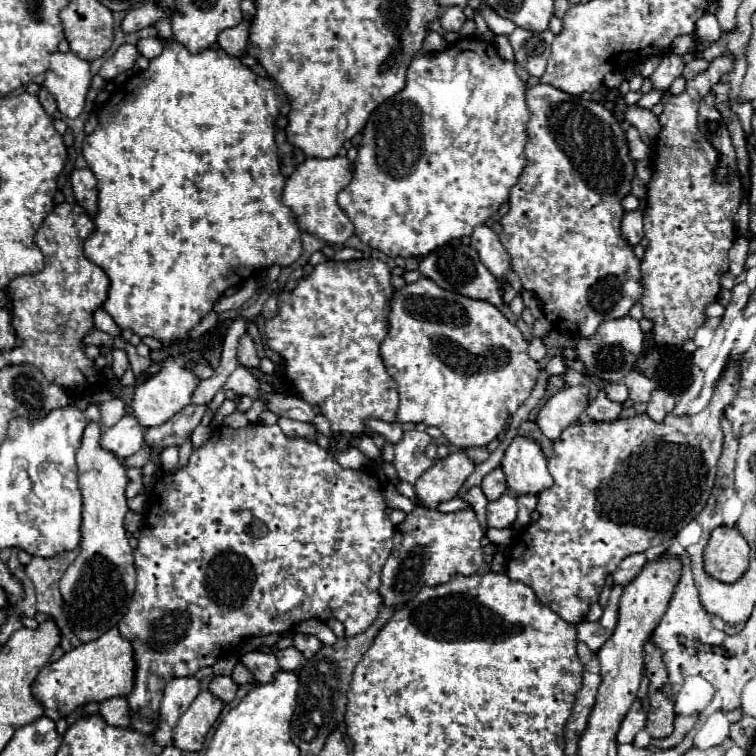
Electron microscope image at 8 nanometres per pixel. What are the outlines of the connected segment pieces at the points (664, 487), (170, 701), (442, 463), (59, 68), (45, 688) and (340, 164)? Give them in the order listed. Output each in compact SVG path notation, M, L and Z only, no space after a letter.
M730 362L716 380L712 400L708 406L692 416L670 414L664 422L654 422L648 414L634 418L620 418L614 422L586 422L568 426L554 442L554 454L548 458L548 470L554 484L538 494L536 510L540 518L528 526L512 544L506 564L506 574L530 586L540 602L550 606L562 620L578 624L594 602L608 574L628 556L644 552L650 546L672 540L688 522L692 522L712 492L716 478L716 464L722 452L720 418L736 394L740 380L740 364Z
M194 676L174 678L166 684L162 706L160 706L160 726L154 734L158 746L168 746L172 742L172 732L178 718L188 710L200 692L200 682Z
M462 450L436 460L434 466L428 468L414 484L418 504L436 510L440 502L456 498L462 482L472 474L472 470L474 462Z
M52 52L48 62L50 66L44 72L44 88L56 98L58 110L64 116L76 118L84 108L90 88L90 64L74 52Z
M118 628L108 630L98 640L80 644L66 652L60 660L44 666L32 684L32 694L44 708L44 714L52 720L68 716L78 706L88 702L104 702L116 696L128 696L134 686L134 660L132 646L124 640Z
M336 156L330 160L306 158L304 166L296 166L296 174L292 174L292 178L286 180L282 190L282 204L294 212L298 228L302 232L314 234L328 244L342 246L354 234L354 224L342 212L336 198L338 192L350 184L350 180L352 180L352 162L346 156Z

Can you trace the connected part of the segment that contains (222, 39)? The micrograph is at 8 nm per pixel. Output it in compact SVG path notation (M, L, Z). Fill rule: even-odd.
M242 20L238 26L224 30L218 36L218 44L222 50L226 50L226 54L242 58L246 54L246 46L248 46L248 34L250 34L250 22Z

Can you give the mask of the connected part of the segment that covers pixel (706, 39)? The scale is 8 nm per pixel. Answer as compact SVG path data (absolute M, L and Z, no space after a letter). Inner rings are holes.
M704 14L698 22L696 22L696 40L698 40L698 50L702 50L706 44L716 42L716 38L720 36L720 26L714 14Z

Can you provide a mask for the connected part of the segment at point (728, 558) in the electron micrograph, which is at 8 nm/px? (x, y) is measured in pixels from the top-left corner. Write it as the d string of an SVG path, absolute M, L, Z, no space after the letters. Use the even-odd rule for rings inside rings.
M720 526L704 548L704 570L720 582L736 582L748 570L748 544L736 528Z

